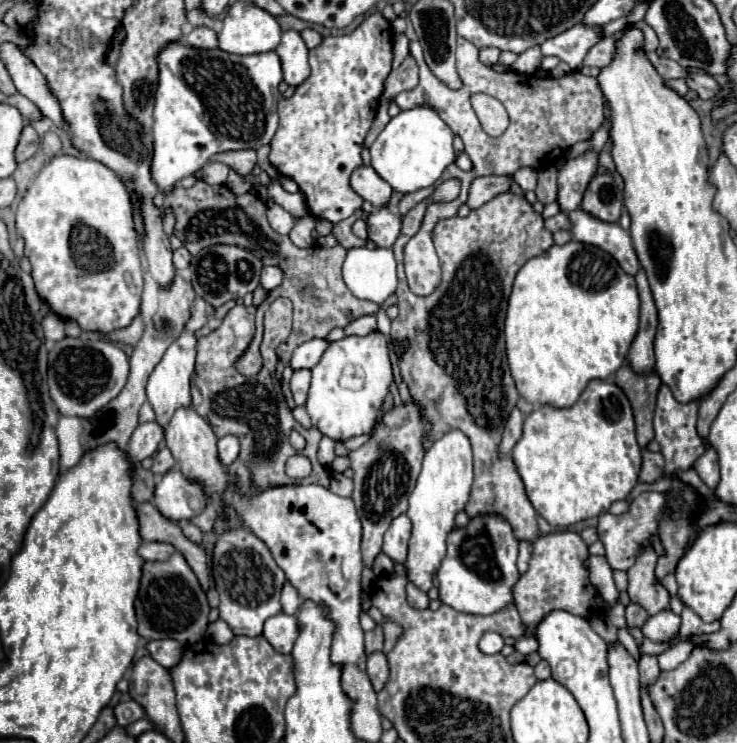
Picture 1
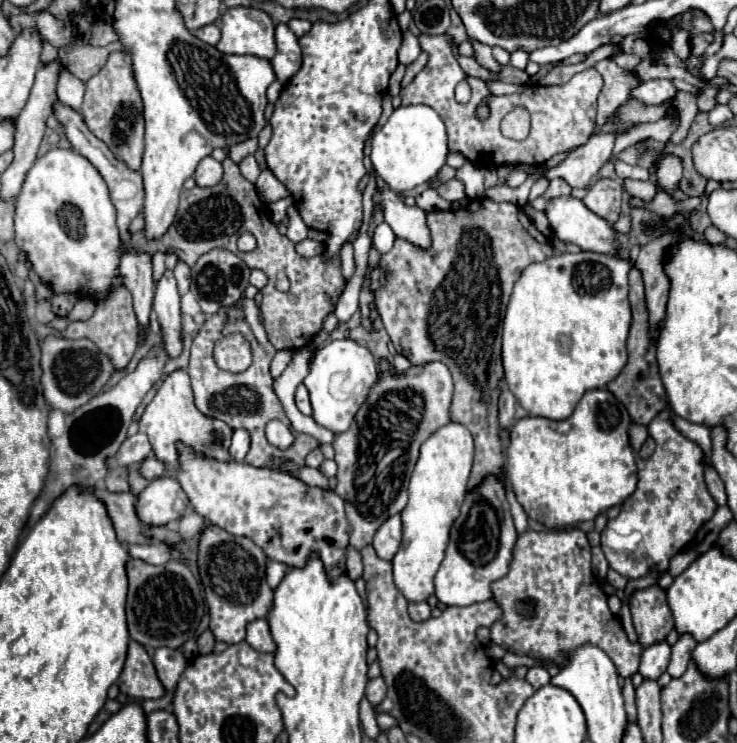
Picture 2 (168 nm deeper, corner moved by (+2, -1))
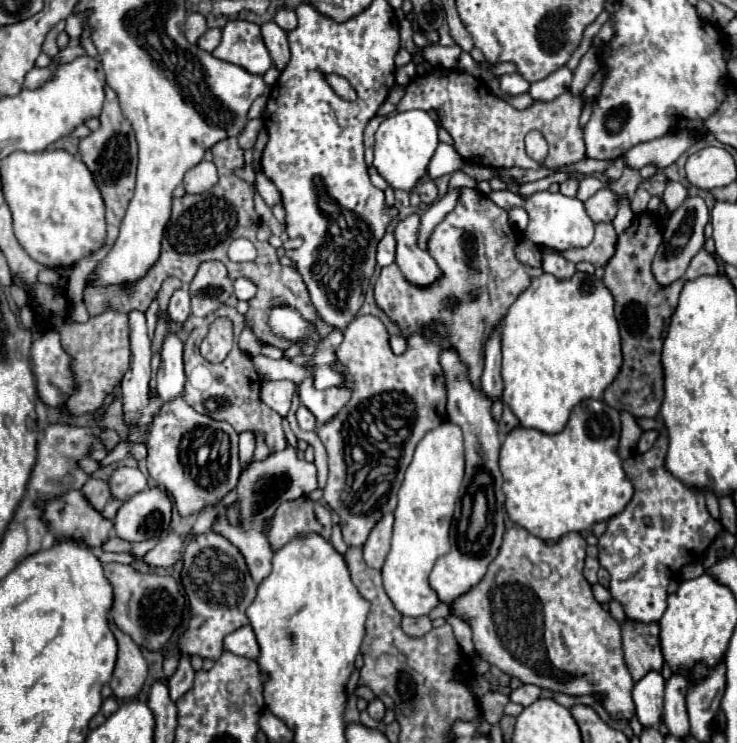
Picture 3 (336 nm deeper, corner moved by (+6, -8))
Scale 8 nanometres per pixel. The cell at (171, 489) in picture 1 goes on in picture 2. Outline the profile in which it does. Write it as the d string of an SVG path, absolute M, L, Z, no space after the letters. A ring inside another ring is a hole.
M165 474L151 480L137 496L137 516L145 526L165 526L183 516L189 500L179 482Z

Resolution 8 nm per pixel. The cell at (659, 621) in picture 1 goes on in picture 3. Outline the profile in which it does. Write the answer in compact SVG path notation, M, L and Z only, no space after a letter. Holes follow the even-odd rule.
M649 671L635 683L633 701L643 727L659 727L663 713L663 687L665 679L661 671Z

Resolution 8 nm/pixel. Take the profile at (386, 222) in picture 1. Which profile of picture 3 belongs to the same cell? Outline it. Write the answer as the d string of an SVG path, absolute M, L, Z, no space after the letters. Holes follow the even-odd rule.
M387 231L377 245L377 265L385 267L393 261L395 261L395 237L391 231Z

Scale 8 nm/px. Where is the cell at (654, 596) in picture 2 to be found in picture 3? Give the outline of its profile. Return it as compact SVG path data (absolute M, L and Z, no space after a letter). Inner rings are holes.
M625 619L621 623L621 631L623 631L623 655L625 655L625 665L629 667L633 681L641 679L641 675L645 675L645 671L649 671L649 667L657 667L657 671L661 671L663 665L663 653L661 647L649 647L645 643L645 635L653 633L659 635L659 623L639 623L639 621L631 621Z

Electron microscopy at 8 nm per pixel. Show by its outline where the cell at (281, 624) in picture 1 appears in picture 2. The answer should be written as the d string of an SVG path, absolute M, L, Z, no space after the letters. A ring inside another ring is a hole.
M265 618L253 620L253 622L247 624L245 642L251 648L255 648L257 652L267 652L267 654L273 654L275 652L275 642L271 638L271 632L269 632L269 626L267 626L267 620Z

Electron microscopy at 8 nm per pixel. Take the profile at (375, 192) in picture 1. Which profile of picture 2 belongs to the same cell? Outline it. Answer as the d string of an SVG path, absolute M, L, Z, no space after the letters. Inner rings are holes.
M391 190L375 192L375 202L385 212L385 222L393 228L397 238L407 240L409 244L427 250L431 244L429 228L427 228L427 212L419 206L407 206L403 200L397 198Z

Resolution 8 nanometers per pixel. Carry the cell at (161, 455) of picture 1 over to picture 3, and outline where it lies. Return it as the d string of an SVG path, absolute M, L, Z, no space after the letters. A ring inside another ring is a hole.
M119 467L109 479L113 497L129 499L135 493L147 489L147 477L137 467Z

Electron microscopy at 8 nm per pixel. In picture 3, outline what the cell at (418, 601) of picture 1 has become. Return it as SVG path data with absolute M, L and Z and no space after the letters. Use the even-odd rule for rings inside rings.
M403 617L403 631L411 637L421 637L431 629L431 619L423 617Z

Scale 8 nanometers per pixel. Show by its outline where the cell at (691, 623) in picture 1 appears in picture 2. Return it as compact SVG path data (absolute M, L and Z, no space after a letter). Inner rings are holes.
M683 634L679 638L679 642L673 646L673 652L671 652L671 662L669 662L669 676L671 678L681 678L683 672L687 670L687 664L691 660L691 652L693 648L697 646L697 642L689 636L689 634Z

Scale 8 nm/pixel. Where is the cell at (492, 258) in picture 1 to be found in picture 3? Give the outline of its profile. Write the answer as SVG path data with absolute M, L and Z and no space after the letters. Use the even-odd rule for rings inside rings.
M463 189L459 205L433 229L427 241L429 255L437 261L441 277L427 287L417 287L401 275L395 263L387 265L375 283L375 303L399 325L403 339L415 333L429 339L439 337L441 349L457 351L461 363L467 367L469 381L479 387L487 339L501 325L501 319L519 293L533 277L543 273L541 267L531 267L517 259L517 245L519 233L515 237L507 211L491 203L477 189Z

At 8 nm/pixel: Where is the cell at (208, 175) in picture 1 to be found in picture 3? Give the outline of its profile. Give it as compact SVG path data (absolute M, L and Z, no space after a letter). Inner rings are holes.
M201 161L199 165L191 167L185 173L185 179L183 179L185 191L187 193L195 193L195 195L209 191L215 183L217 183L217 169L209 161Z

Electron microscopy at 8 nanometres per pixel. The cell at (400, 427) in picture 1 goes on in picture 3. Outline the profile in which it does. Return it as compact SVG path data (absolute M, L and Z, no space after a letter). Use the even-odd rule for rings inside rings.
M357 315L345 329L345 341L335 349L339 361L347 365L345 385L353 389L353 399L337 413L337 419L321 425L317 435L323 441L329 455L329 479L325 485L323 501L335 509L341 519L343 541L349 547L361 547L371 529L379 523L385 513L393 513L397 507L397 491L403 483L405 471L411 463L413 451L417 443L423 439L427 431L439 427L447 419L447 387L445 375L439 363L439 343L437 339L425 339L421 335L413 335L409 339L405 355L393 355L389 347L389 335L385 325L371 315Z

